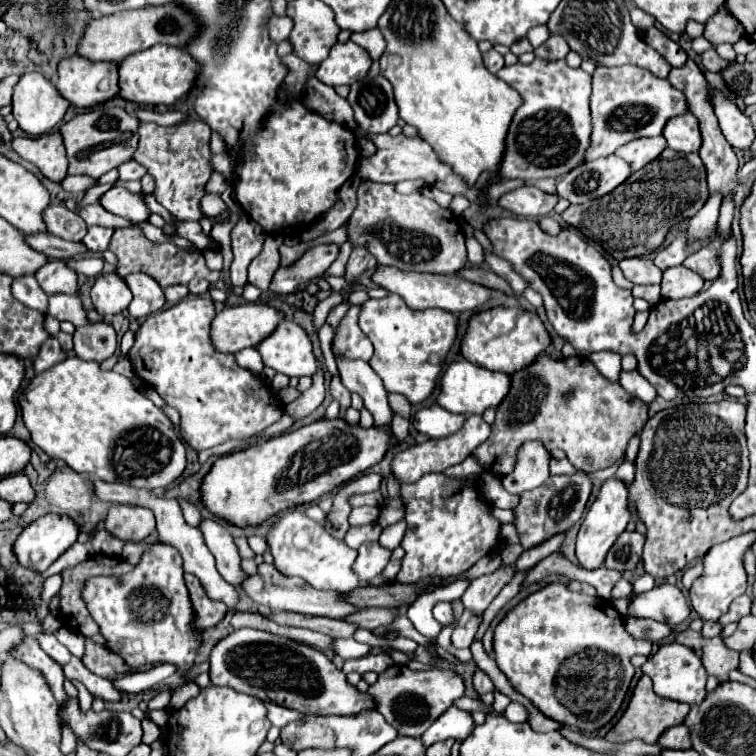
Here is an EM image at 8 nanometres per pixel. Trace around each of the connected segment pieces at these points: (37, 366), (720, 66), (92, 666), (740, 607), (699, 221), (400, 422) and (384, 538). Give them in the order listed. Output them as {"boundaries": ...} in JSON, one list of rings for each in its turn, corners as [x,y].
{"boundaries":[[[[48,338],[42,348],[40,348],[40,354],[36,356],[34,360],[34,370],[36,372],[44,372],[46,368],[52,368],[56,362],[60,364],[62,360],[66,360],[66,354],[62,352],[60,344],[56,338]]],[[[716,50],[704,52],[704,54],[702,54],[702,64],[704,64],[704,68],[710,70],[710,72],[722,72],[724,68],[728,68],[728,62],[726,62],[724,58],[720,58],[720,56],[716,54]]],[[[86,638],[86,652],[84,652],[82,662],[90,672],[102,674],[108,680],[128,674],[128,668],[124,668],[124,664],[118,656],[112,656],[104,646],[94,644],[90,638]]],[[[746,594],[738,596],[738,598],[730,604],[728,612],[726,612],[724,616],[720,616],[718,622],[720,622],[722,626],[726,626],[726,624],[730,624],[730,622],[738,622],[742,616],[748,616],[748,614],[750,614],[750,604],[752,604],[752,600],[750,600]]],[[[710,194],[708,202],[702,206],[702,210],[688,224],[688,232],[692,232],[692,236],[704,236],[704,232],[712,230],[712,226],[718,220],[720,202],[722,202],[722,194]]],[[[394,414],[392,430],[394,430],[396,442],[406,442],[406,438],[408,438],[408,420],[404,420],[404,418],[400,418],[400,416]]],[[[398,520],[390,526],[386,526],[380,534],[380,544],[384,544],[386,548],[396,548],[400,542],[402,542],[402,536],[406,532],[406,520]]]]}

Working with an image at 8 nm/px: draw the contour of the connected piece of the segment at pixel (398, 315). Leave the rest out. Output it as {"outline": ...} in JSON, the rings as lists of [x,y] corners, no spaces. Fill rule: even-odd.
{"outline":[[[388,294],[382,300],[366,300],[358,324],[374,344],[370,366],[382,378],[386,392],[402,394],[408,400],[426,400],[436,386],[446,352],[456,340],[456,316],[444,310],[410,310],[400,296]]]}

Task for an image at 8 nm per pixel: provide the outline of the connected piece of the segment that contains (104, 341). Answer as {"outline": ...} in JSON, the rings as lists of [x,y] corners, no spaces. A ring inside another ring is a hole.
{"outline":[[[98,322],[92,326],[76,328],[74,352],[78,358],[102,362],[102,360],[110,358],[116,352],[116,348],[118,348],[118,338],[116,338],[116,332],[110,324]],[[76,340],[80,344],[80,354],[76,350]]]}

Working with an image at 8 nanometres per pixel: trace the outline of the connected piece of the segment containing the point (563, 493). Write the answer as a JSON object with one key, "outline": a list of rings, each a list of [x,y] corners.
{"outline":[[[578,472],[578,476],[554,476],[548,480],[548,484],[540,486],[538,490],[522,494],[518,506],[512,510],[514,526],[520,536],[520,544],[528,550],[528,548],[544,542],[546,538],[574,526],[580,520],[580,516],[588,504],[590,490],[592,490],[592,484],[590,484],[588,476],[584,472]]]}

